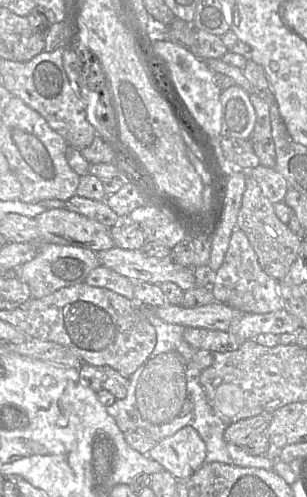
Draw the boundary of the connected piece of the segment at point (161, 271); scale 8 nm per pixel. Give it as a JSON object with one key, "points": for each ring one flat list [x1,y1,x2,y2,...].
{"points":[[113,247,97,252,101,266,105,266,127,277,133,282,146,282,153,285,170,282,184,292,195,287,193,267,175,264,169,257,145,256,141,250,127,250]]}

